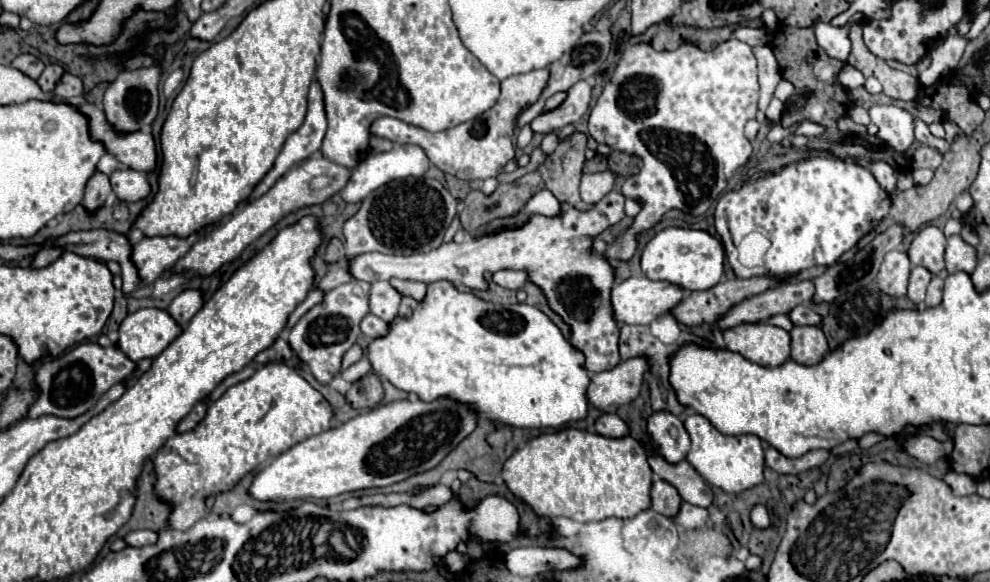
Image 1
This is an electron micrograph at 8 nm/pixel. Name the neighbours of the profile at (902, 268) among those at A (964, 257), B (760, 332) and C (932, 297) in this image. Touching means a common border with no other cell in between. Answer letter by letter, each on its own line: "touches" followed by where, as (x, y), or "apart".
A: apart
B: apart
C: apart

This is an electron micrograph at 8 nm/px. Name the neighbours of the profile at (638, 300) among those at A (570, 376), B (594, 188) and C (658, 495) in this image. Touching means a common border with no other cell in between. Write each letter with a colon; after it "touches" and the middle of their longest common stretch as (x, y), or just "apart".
A: apart
B: apart
C: apart

